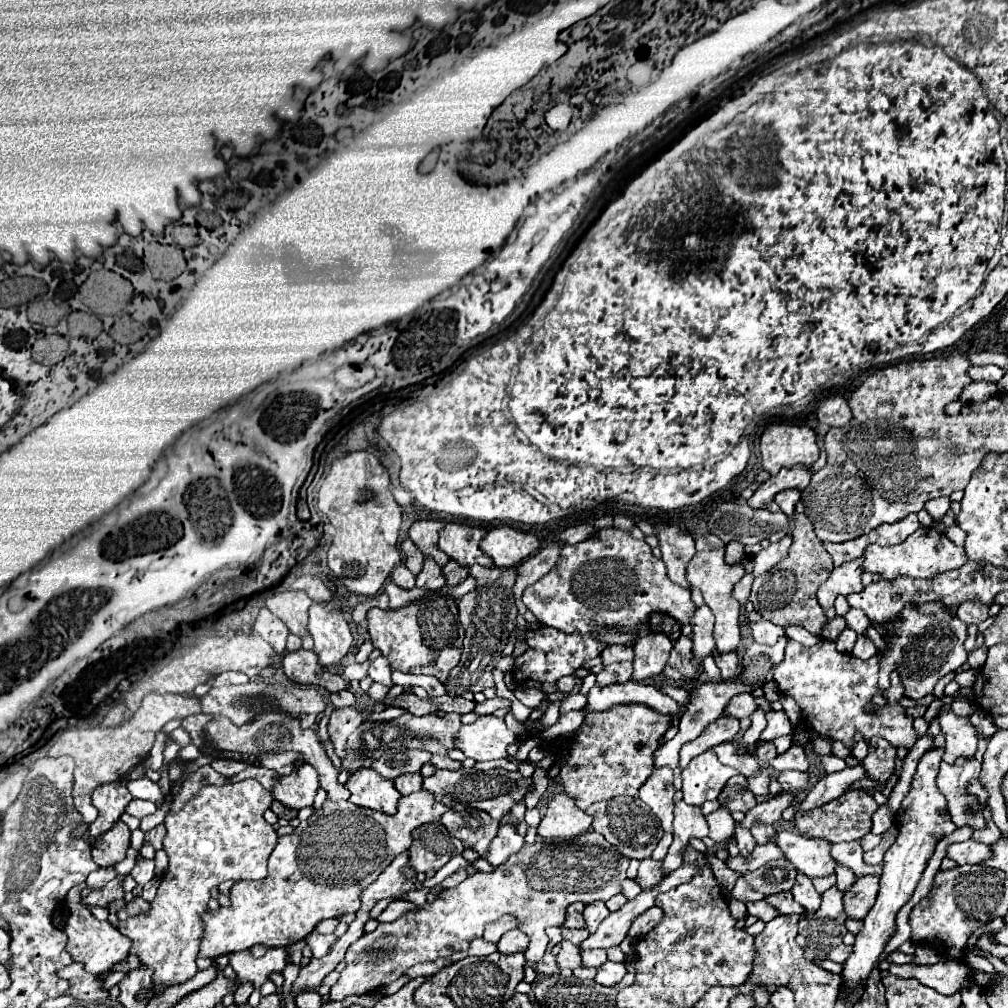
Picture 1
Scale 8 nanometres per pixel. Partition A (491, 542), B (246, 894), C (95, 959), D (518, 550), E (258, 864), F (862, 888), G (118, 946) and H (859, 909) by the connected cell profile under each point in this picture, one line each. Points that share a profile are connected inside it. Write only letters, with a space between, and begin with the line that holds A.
A D
B
C G
E
F H

